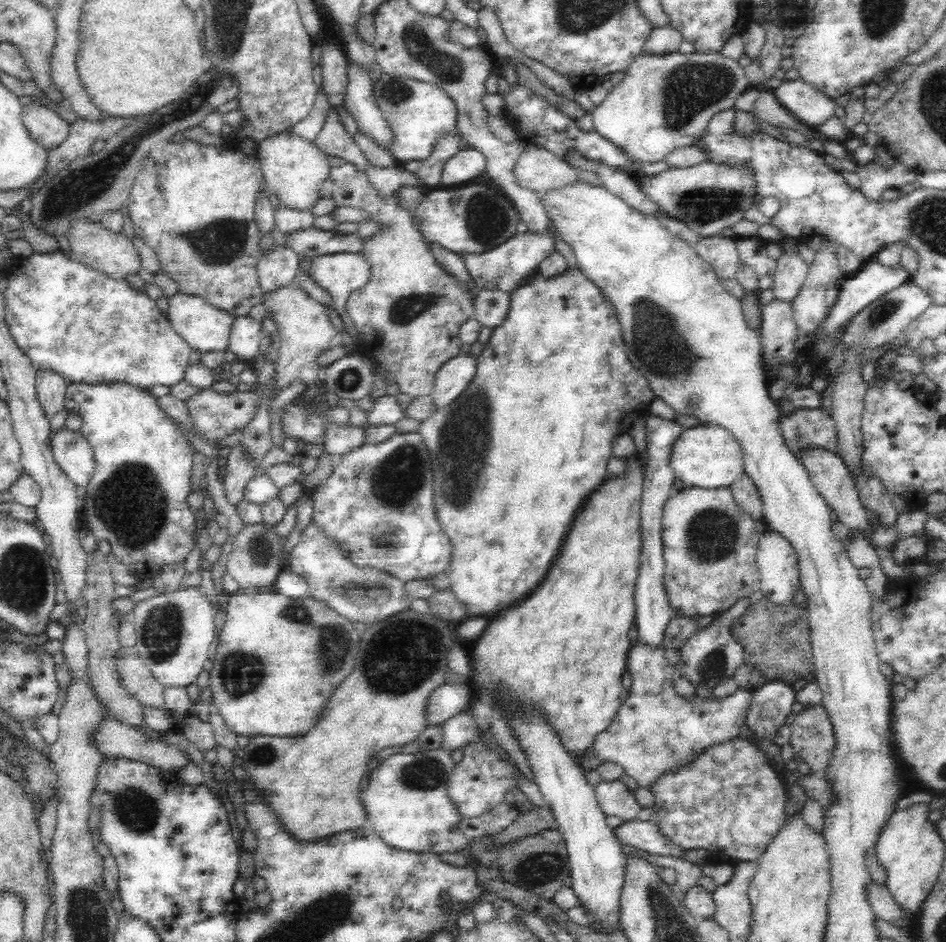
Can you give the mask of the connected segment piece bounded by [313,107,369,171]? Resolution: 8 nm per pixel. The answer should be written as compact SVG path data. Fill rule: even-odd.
M334 107L330 108L330 112L328 112L328 116L323 123L324 126L322 126L313 143L327 155L342 157L344 161L358 165L360 171L366 171L369 160L358 148L358 145L354 143L352 135L344 129L344 125L340 122Z

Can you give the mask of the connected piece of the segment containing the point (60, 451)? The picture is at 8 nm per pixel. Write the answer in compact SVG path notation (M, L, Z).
M63 429L54 434L51 442L54 459L60 469L77 486L87 486L94 474L95 459L91 445L80 431Z

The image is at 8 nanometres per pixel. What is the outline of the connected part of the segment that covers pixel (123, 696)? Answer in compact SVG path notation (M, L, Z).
M98 549L87 554L85 587L81 594L82 603L86 606L86 618L82 620L84 640L87 644L86 670L95 693L110 710L111 718L116 718L131 727L144 726L144 706L123 689L117 671L117 652L122 646L112 626L113 609L110 603L115 599L115 583L111 573L112 565L106 561L106 557Z

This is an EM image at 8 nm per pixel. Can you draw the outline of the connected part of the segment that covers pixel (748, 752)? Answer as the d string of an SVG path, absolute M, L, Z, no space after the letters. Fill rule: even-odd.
M741 735L714 743L694 755L689 763L661 774L650 786L654 804L649 810L661 834L682 850L704 848L712 854L720 852L722 858L726 856L736 862L758 860L771 838L776 836L787 820L784 783L780 774L770 765L760 744Z

